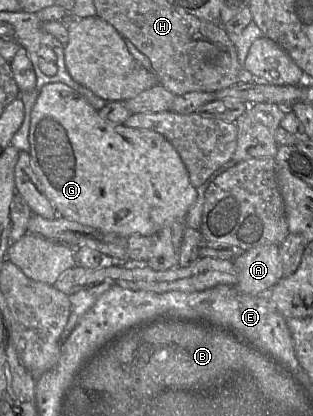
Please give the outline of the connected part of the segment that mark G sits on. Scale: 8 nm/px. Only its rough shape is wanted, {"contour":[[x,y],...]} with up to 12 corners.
{"contour":[[63,83],[30,115],[59,217],[153,236],[197,200],[161,134]]}

